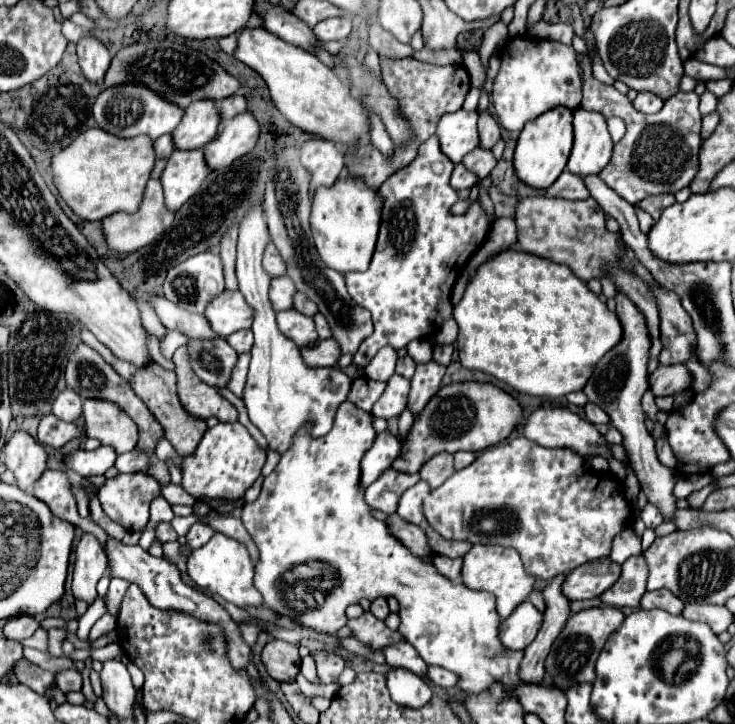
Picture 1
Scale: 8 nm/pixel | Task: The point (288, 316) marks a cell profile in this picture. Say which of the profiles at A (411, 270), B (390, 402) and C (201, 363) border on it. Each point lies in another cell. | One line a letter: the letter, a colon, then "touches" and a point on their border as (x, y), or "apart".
A: apart
B: apart
C: apart

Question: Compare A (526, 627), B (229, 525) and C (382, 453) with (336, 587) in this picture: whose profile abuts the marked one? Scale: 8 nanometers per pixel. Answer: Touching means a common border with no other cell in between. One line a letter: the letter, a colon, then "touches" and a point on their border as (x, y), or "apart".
A: touches (502, 642)
B: touches (251, 538)
C: touches (362, 458)

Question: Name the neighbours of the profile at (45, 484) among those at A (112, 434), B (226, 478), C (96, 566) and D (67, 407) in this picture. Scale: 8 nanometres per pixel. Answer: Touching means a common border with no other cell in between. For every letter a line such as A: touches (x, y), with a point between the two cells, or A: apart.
A: apart
B: apart
C: touches (95, 537)
D: apart

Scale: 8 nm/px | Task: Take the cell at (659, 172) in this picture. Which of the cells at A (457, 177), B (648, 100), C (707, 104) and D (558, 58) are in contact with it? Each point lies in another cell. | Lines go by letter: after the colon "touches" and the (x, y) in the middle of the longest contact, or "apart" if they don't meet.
A: apart
B: touches (647, 113)
C: touches (698, 106)
D: touches (581, 93)

